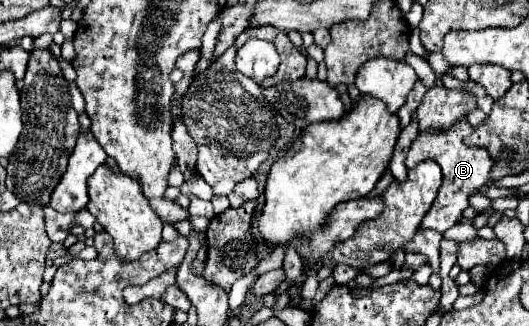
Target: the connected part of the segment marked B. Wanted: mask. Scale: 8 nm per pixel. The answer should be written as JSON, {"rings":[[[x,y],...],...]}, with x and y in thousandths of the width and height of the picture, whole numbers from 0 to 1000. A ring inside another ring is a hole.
{"rings":[[[875,359],[871,371],[856,377],[849,396],[807,396],[796,402],[792,420],[784,420],[781,445],[773,451],[766,506],[777,518],[788,500],[803,494],[803,488],[819,488],[834,506],[837,518],[837,567],[811,641],[811,653],[803,653],[803,678],[796,678],[796,702],[822,702],[841,715],[849,696],[856,696],[868,672],[875,641],[887,635],[883,604],[894,598],[909,567],[917,567],[924,555],[924,525],[932,512],[932,488],[924,482],[921,457],[902,457],[902,451],[883,451],[875,439],[879,420],[887,420],[894,408],[894,390],[887,383],[887,371]]]}

